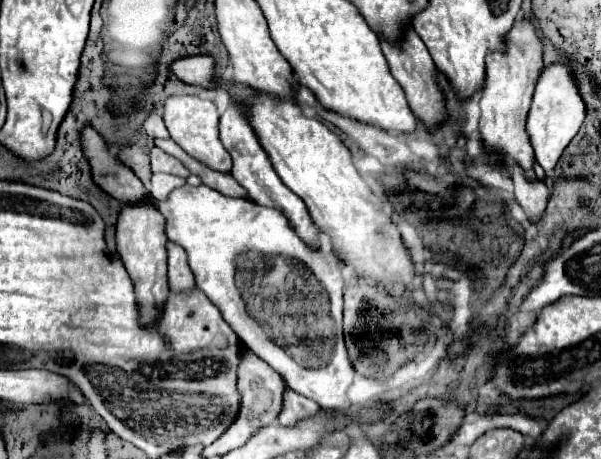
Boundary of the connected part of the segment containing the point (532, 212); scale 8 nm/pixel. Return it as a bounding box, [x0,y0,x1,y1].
[511,163,549,225]

